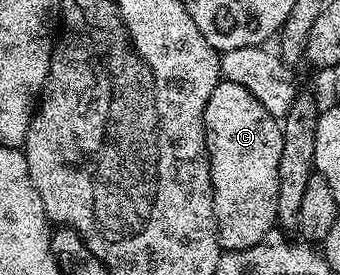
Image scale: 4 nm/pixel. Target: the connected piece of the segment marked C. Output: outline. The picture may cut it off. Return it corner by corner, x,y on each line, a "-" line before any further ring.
223,79
220,80
217,87
213,87
213,95
209,95
209,103
205,103
205,115
203,116
203,126
205,127
205,139
207,140
207,158
209,159
209,167
211,168
211,186
213,187
213,211
215,212
215,222
217,223
217,231
219,232
219,248
223,251
232,249
248,249
257,243
261,243
265,239
267,233
272,232
276,228
277,222
277,163
281,163
281,131
282,124
273,115
269,115
269,111
265,111
265,107
261,107
261,103
257,103
257,99
253,99
253,95
249,95
249,91
245,91
245,87
241,87
239,83

